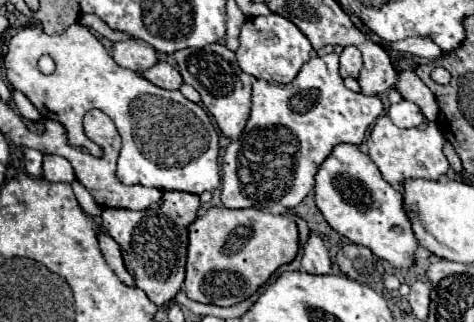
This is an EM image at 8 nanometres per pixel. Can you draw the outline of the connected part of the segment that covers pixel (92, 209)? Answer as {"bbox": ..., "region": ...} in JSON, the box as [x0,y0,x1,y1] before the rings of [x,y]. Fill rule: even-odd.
{"bbox":[71,180,103,216],"region":[[[77,180],[71,184],[73,186],[73,194],[75,194],[75,198],[77,198],[77,202],[81,204],[81,208],[89,214],[89,216],[99,216],[103,210],[101,210],[101,206],[93,200],[93,196],[85,190],[85,186],[81,186]]]}

